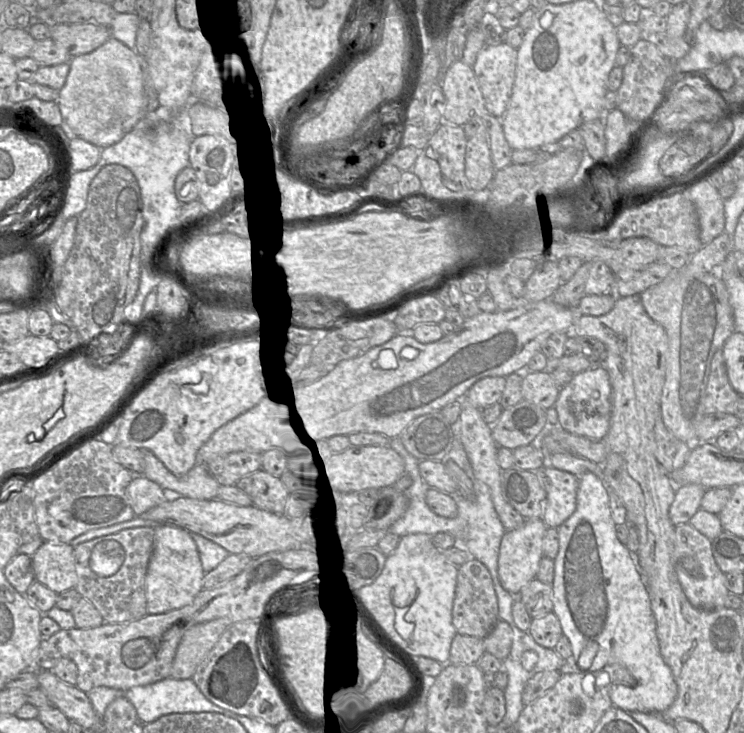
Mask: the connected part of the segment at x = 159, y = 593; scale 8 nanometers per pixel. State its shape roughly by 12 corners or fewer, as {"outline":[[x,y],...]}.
{"outline":[[154,527],[147,613],[190,604],[203,590],[187,530]]}

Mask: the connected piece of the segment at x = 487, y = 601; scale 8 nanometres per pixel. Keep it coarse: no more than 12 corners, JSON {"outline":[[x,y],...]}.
{"outline":[[460,565],[452,608],[457,634],[483,639],[499,620],[487,567]]}

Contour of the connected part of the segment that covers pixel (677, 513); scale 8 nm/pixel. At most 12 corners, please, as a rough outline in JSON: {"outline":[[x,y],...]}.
{"outline":[[678,485],[669,518],[674,526],[688,523],[701,509],[706,489]]}

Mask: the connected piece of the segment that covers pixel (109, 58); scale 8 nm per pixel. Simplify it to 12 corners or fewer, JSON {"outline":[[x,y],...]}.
{"outline":[[110,37],[71,58],[62,129],[101,149],[146,107],[144,59]]}

